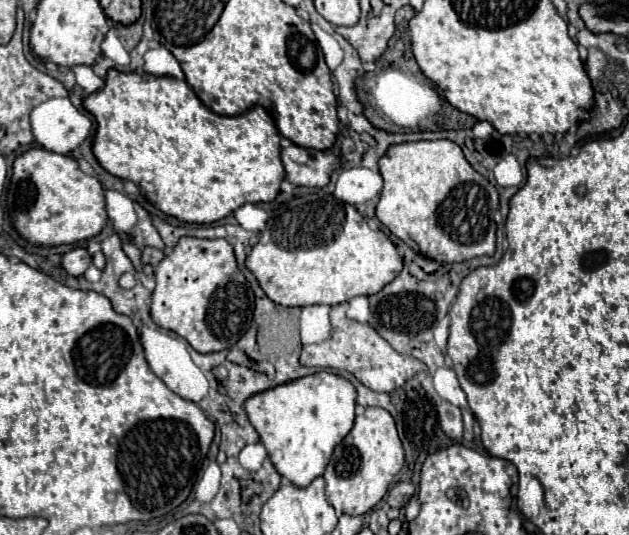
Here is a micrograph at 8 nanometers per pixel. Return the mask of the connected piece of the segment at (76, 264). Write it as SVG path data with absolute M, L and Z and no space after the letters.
M80 246L68 250L68 252L62 256L62 268L64 268L66 274L70 274L70 276L82 276L90 262L92 262L92 256L88 254L86 248L80 248Z

